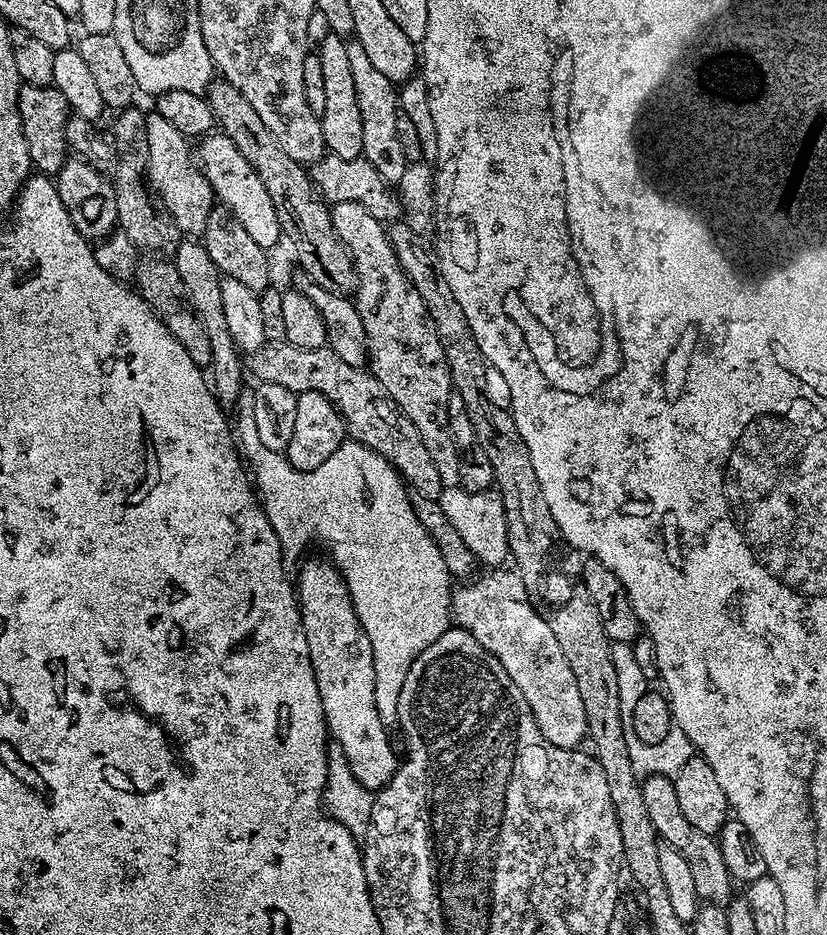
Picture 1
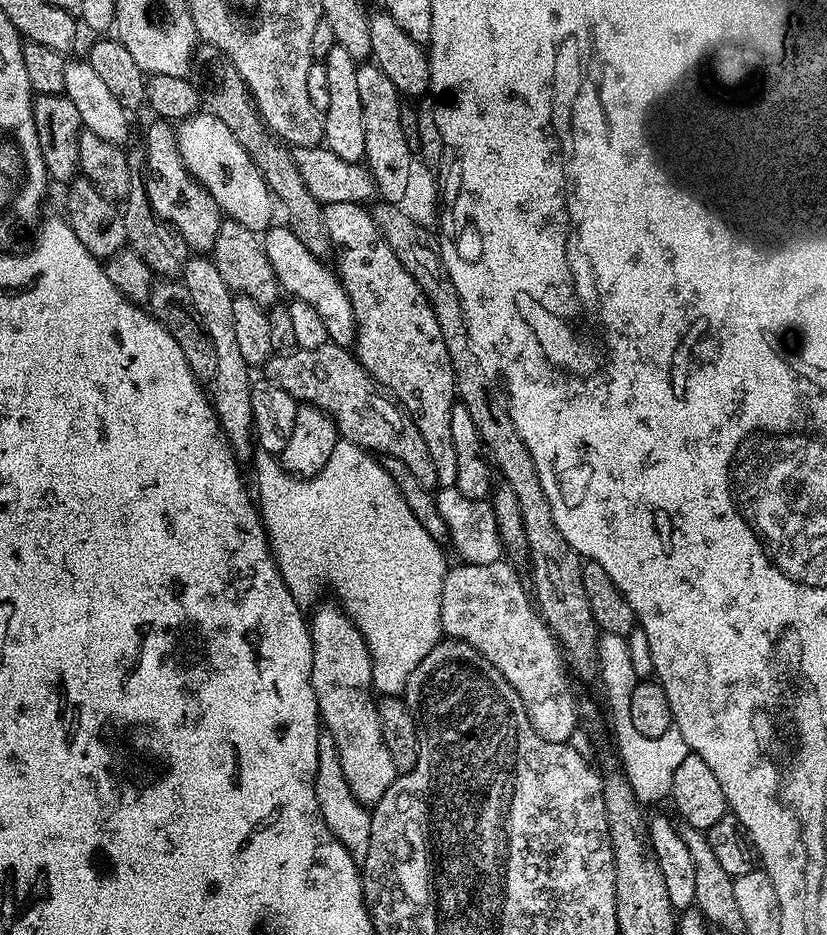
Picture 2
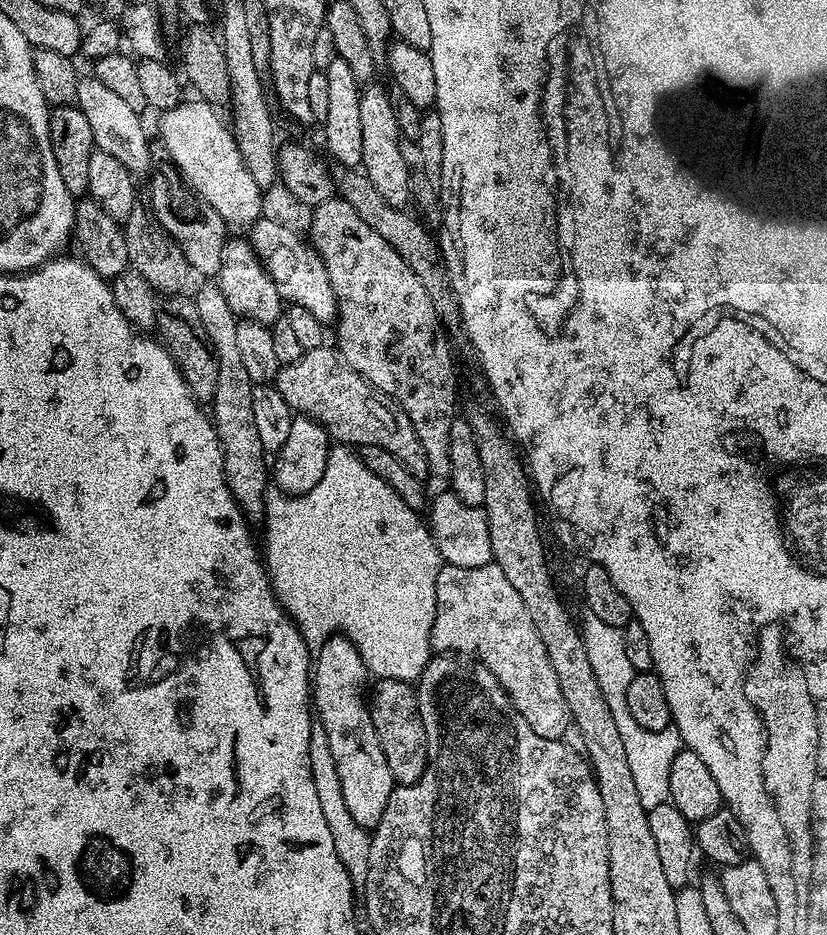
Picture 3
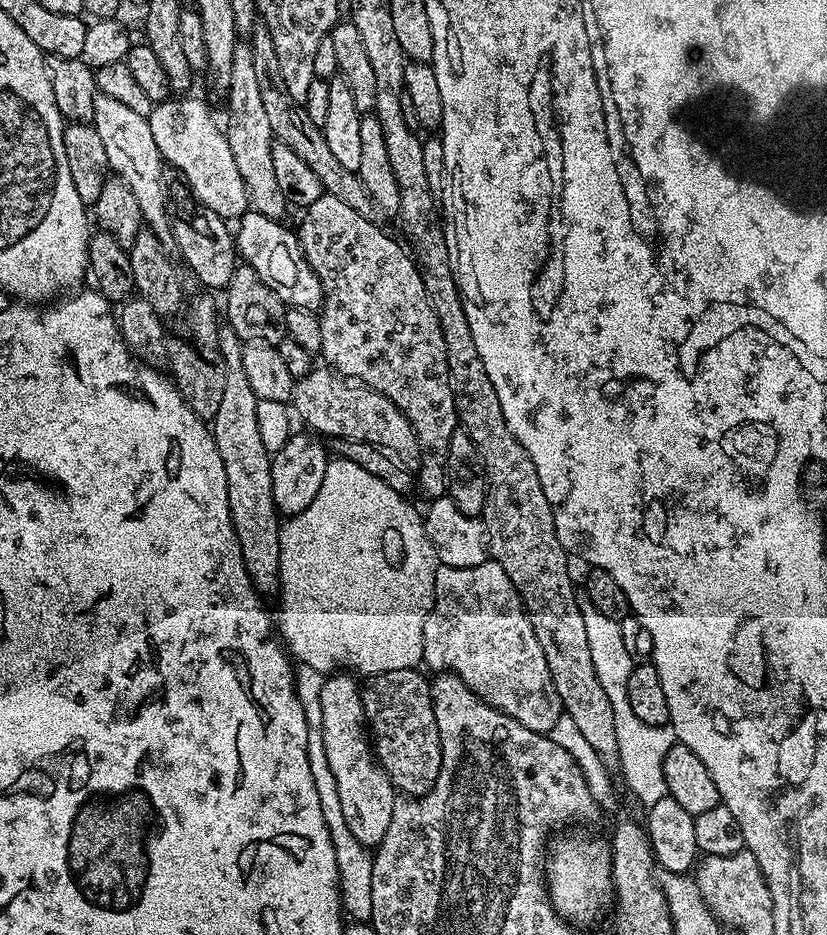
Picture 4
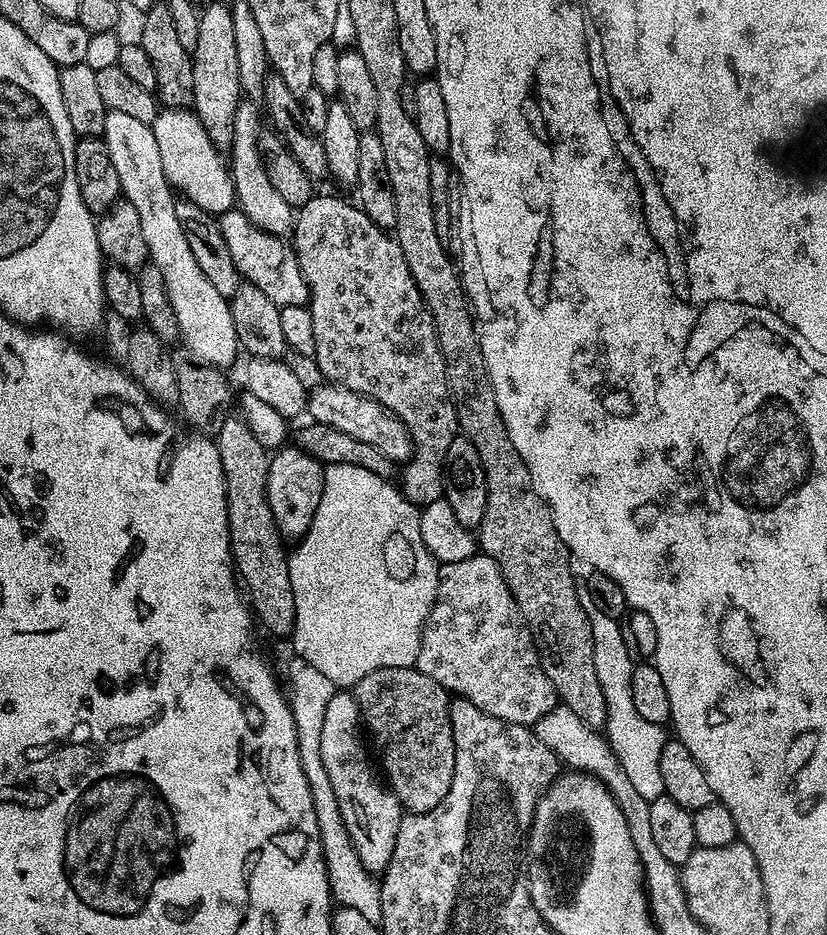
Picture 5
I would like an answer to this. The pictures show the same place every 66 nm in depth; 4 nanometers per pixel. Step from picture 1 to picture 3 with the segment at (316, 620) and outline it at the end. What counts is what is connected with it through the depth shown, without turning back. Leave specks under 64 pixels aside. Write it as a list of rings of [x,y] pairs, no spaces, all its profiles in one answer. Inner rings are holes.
[[[343,634],[329,636],[319,645],[314,656],[314,667],[310,672],[310,703],[318,717],[318,724],[324,727],[324,736],[328,739],[328,752],[332,755],[334,779],[342,782],[342,799],[346,802],[346,810],[354,817],[358,826],[369,830],[376,828],[382,818],[382,810],[386,810],[386,802],[390,802],[390,794],[394,787],[390,762],[386,762],[386,754],[380,745],[378,730],[374,730],[374,718],[370,707],[370,696],[364,692],[364,683],[370,680],[367,666],[362,662],[362,654]]]

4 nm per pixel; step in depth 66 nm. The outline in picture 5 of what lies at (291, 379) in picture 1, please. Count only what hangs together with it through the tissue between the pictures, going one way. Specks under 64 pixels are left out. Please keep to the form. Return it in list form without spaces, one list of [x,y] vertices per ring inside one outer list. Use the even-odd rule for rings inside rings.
[[[325,382],[311,389],[308,393],[306,412],[313,421],[329,424],[345,434],[350,434],[353,438],[358,438],[361,442],[366,442],[367,445],[374,446],[393,462],[407,462],[412,456],[414,445],[408,427],[392,411],[383,408],[376,400],[344,388],[341,384]]]

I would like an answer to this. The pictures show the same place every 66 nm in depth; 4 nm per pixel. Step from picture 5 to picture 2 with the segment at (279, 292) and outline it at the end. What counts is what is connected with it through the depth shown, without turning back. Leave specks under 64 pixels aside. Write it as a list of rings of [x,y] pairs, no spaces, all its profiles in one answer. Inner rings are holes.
[[[269,227],[268,231],[263,233],[262,243],[281,289],[287,295],[289,292],[289,297],[310,302],[310,306],[318,310],[322,322],[326,322],[329,341],[337,344],[339,348],[351,349],[356,342],[354,310],[350,306],[350,298],[340,282],[339,275],[331,267],[328,269],[324,265],[327,263],[321,257],[310,254],[310,250],[306,250],[304,243],[293,234],[291,227],[276,227]]]

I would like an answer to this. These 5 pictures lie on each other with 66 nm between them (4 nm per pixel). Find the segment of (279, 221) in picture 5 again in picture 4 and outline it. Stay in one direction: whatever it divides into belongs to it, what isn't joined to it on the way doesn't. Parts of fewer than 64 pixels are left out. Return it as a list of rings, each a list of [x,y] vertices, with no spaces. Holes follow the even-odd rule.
[[[237,43],[226,99],[228,99],[226,135],[230,142],[230,154],[234,154],[234,162],[238,165],[238,174],[242,174],[249,209],[258,214],[266,214],[271,220],[280,220],[283,217],[284,208],[286,209],[286,201],[274,175],[272,158],[274,137],[270,130],[270,121],[262,106],[262,97],[254,75],[251,43]]]

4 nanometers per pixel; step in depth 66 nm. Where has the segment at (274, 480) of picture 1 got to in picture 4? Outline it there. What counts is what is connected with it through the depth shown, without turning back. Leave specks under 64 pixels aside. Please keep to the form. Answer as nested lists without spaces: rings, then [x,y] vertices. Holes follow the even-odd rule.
[[[332,458],[326,466],[326,478],[322,478],[322,486],[318,489],[314,502],[310,502],[310,506],[306,506],[306,510],[302,510],[297,516],[287,517],[281,523],[278,636],[286,645],[293,661],[301,660],[306,667],[313,668],[316,672],[324,672],[323,674],[332,674],[337,670],[351,670],[361,677],[364,675],[364,678],[371,678],[390,670],[406,670],[423,661],[422,630],[426,626],[428,611],[432,609],[432,600],[436,597],[438,561],[434,554],[434,546],[430,546],[430,538],[426,538],[421,509],[416,509],[410,501],[408,496],[390,490],[390,486],[386,486],[382,478],[374,478],[374,474],[362,470],[362,466],[357,466],[355,462]]]

